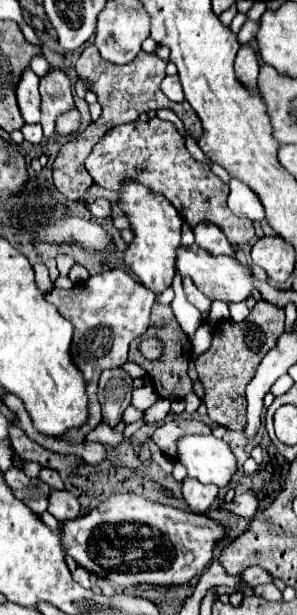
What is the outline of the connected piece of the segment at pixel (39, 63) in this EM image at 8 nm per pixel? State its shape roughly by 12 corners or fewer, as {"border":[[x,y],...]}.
{"border":[[43,55],[33,57],[31,71],[39,79],[49,73],[51,65]]}

